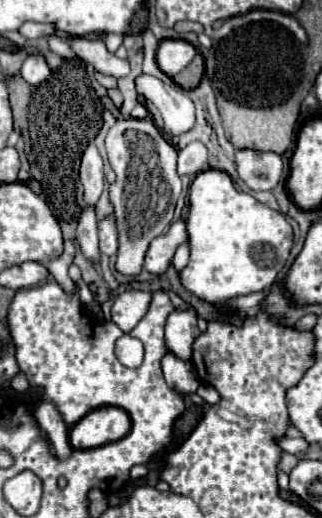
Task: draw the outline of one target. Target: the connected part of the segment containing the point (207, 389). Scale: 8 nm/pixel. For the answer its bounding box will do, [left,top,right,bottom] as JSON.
[196,386,220,404]

